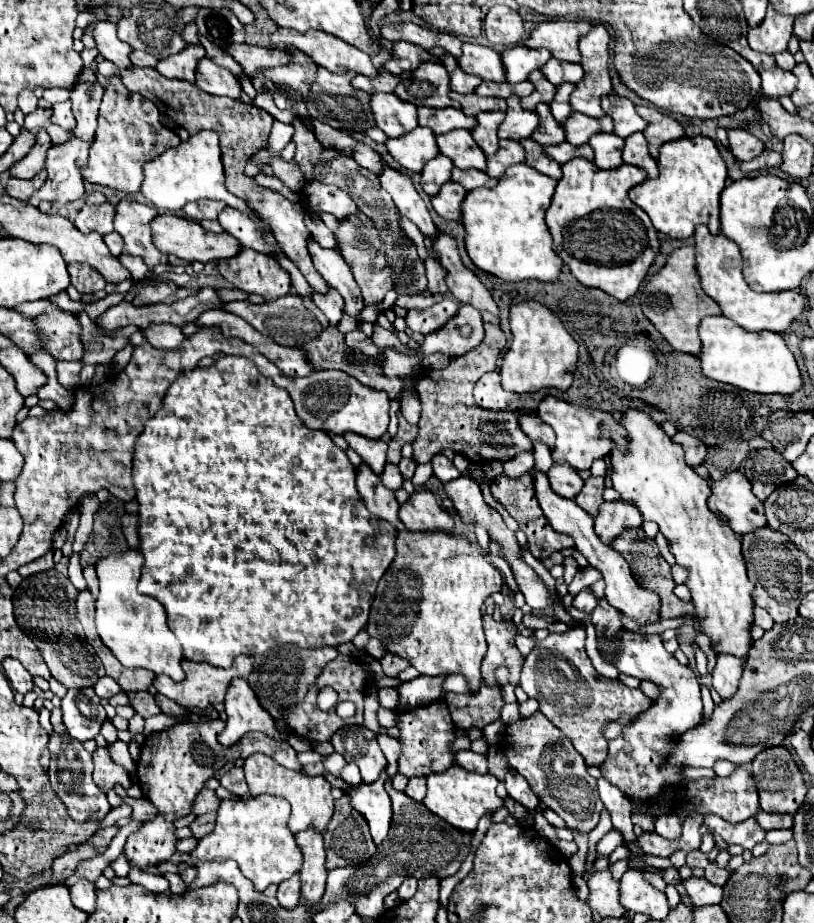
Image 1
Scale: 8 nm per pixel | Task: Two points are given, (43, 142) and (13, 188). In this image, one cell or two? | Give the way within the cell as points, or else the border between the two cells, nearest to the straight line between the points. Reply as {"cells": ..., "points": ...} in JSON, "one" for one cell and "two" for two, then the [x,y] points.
{"cells":"two","points":[[12,177],[30,180],[36,177],[36,175],[39,175],[43,170],[45,170]]}

